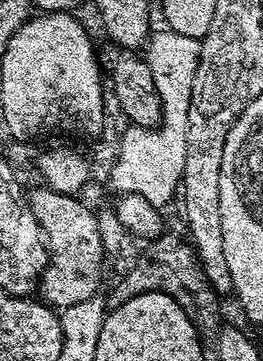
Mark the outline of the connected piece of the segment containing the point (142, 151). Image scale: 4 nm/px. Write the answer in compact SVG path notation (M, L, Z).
M161 28L158 34L156 31L150 37L143 57L149 63L157 95L161 97L159 128L130 125L121 134L126 133L117 146L117 158L107 182L118 190L118 195L138 194L153 206L164 208L172 200L173 193L178 193L183 177L183 164L187 156L187 116L197 65L201 60L201 39Z

